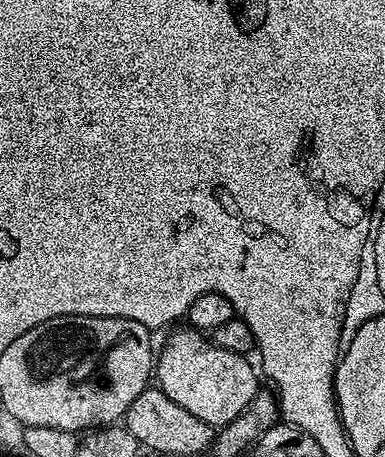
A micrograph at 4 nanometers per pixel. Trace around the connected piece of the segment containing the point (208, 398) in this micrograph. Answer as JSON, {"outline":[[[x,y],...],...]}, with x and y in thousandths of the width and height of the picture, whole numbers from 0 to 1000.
{"outline":[[[475,720],[478,724],[457,724],[426,751],[426,761],[413,761],[410,775],[400,786],[400,838],[413,856],[431,869],[442,869],[442,877],[473,886],[473,895],[504,904],[504,912],[535,921],[553,939],[584,934],[590,926],[605,926],[649,886],[649,877],[660,873],[670,853],[665,840],[665,821],[670,829],[670,812],[662,801],[655,803],[642,792],[636,779],[618,772],[597,772],[584,759],[569,759],[553,751],[538,731],[501,724],[496,720]]]}

